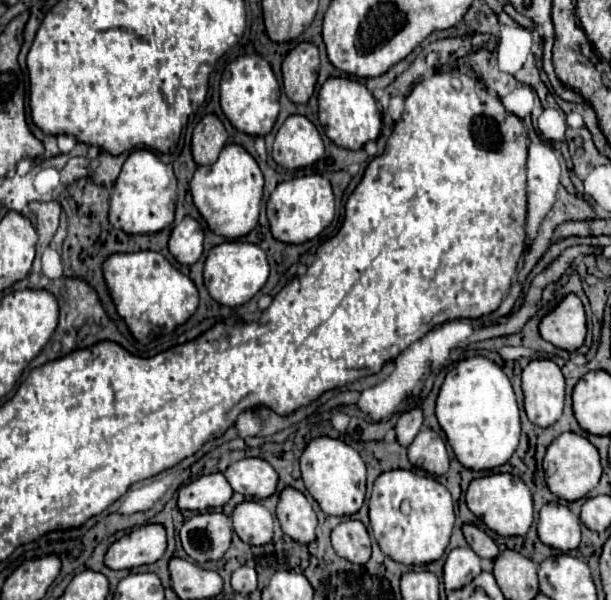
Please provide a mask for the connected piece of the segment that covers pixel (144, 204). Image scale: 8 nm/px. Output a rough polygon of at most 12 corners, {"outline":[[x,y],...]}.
{"outline":[[134,150],[112,188],[110,222],[156,234],[174,222],[176,176]]}

